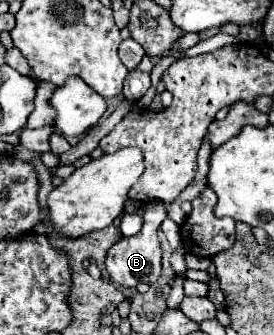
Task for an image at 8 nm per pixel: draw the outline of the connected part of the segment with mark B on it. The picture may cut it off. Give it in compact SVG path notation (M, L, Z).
M148 201L146 203L146 213L144 213L144 227L138 235L134 237L122 237L118 243L114 243L108 249L106 255L106 271L110 275L110 281L118 283L120 287L136 287L138 283L154 283L160 277L160 259L162 259L162 249L160 241L156 237L156 231L160 223L166 217L166 207L162 201Z

